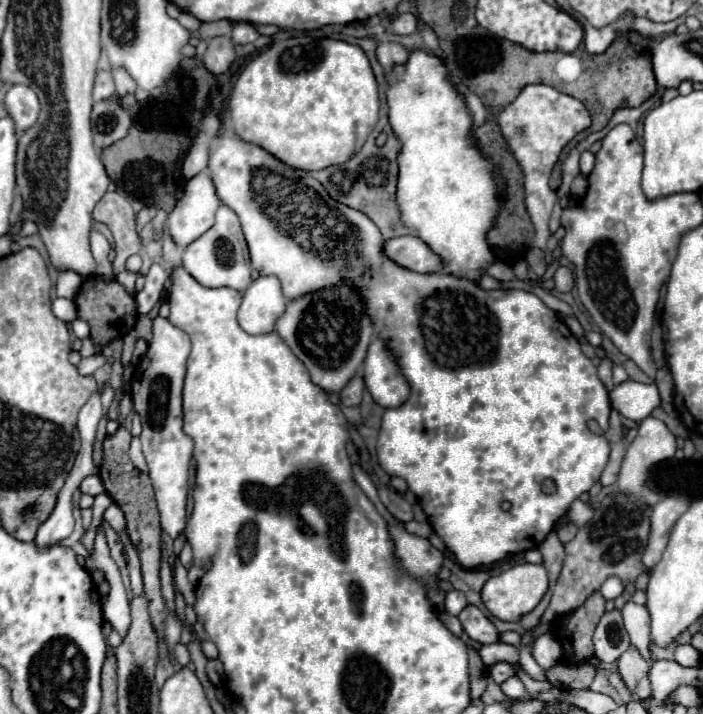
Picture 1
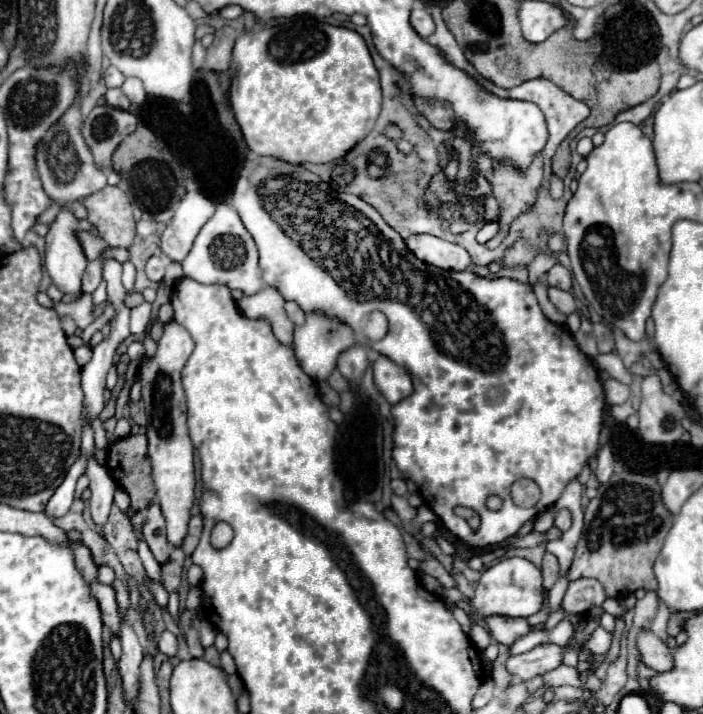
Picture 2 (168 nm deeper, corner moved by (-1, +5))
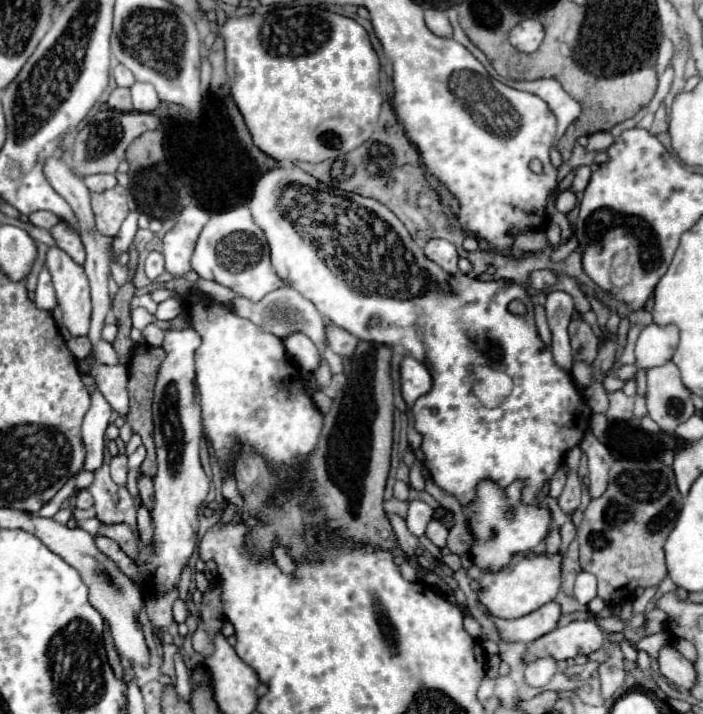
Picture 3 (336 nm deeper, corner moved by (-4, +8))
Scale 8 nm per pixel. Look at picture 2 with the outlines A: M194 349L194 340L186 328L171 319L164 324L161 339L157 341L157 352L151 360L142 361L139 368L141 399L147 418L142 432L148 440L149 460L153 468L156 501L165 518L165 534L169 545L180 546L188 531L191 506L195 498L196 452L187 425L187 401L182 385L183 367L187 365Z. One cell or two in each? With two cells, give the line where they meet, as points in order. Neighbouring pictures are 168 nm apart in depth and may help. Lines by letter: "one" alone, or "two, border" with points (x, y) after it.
A: one

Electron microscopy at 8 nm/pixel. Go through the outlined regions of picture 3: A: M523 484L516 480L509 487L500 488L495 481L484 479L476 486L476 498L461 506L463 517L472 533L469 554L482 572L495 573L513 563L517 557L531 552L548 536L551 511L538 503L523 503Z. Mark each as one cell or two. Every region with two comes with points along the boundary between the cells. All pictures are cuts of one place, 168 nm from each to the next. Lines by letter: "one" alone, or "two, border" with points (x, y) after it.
A: one

